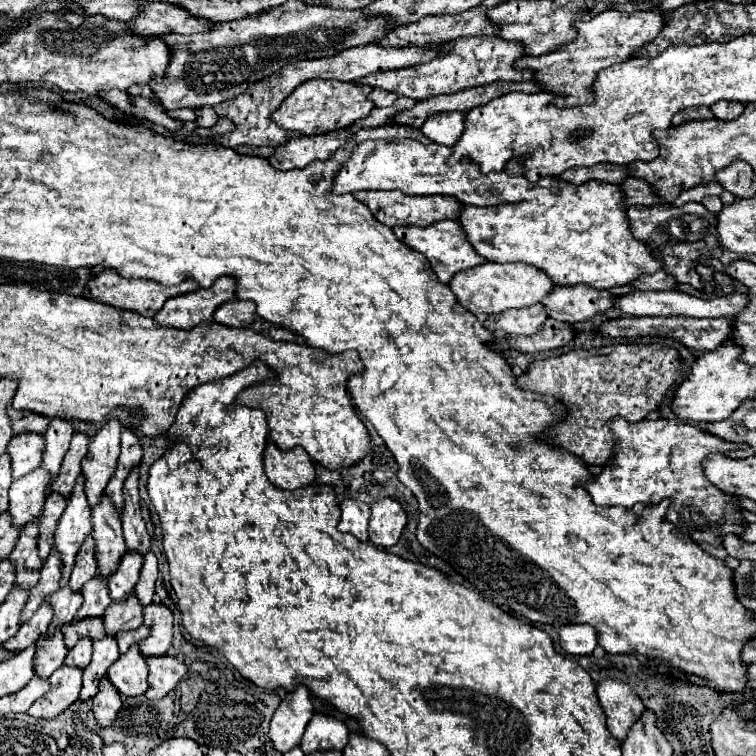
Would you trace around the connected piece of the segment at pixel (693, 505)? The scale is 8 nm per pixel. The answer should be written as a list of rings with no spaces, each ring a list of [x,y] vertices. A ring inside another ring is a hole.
[[[614,418],[610,426],[618,440],[618,450],[612,464],[606,464],[600,476],[584,484],[592,502],[598,506],[624,506],[630,510],[636,502],[656,504],[664,496],[670,498],[670,522],[688,532],[688,536],[702,544],[722,546],[726,534],[740,534],[746,528],[742,508],[736,496],[730,496],[708,482],[702,460],[710,454],[726,454],[730,450],[748,448],[726,442],[706,430],[676,420],[642,420],[630,424],[624,418]]]

